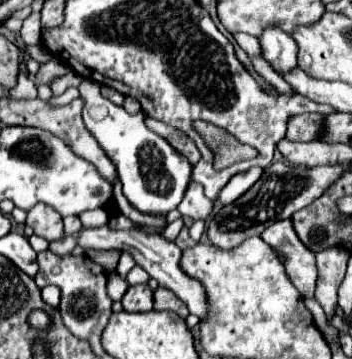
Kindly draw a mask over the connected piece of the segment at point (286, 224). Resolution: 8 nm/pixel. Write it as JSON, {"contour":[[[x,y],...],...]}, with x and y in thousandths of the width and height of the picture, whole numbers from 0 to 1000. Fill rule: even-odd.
{"contour":[[[807,610],[767,627],[739,655],[773,694],[807,716],[813,766],[864,833],[892,833],[898,805],[898,727],[892,705],[847,666],[830,616]]]}

